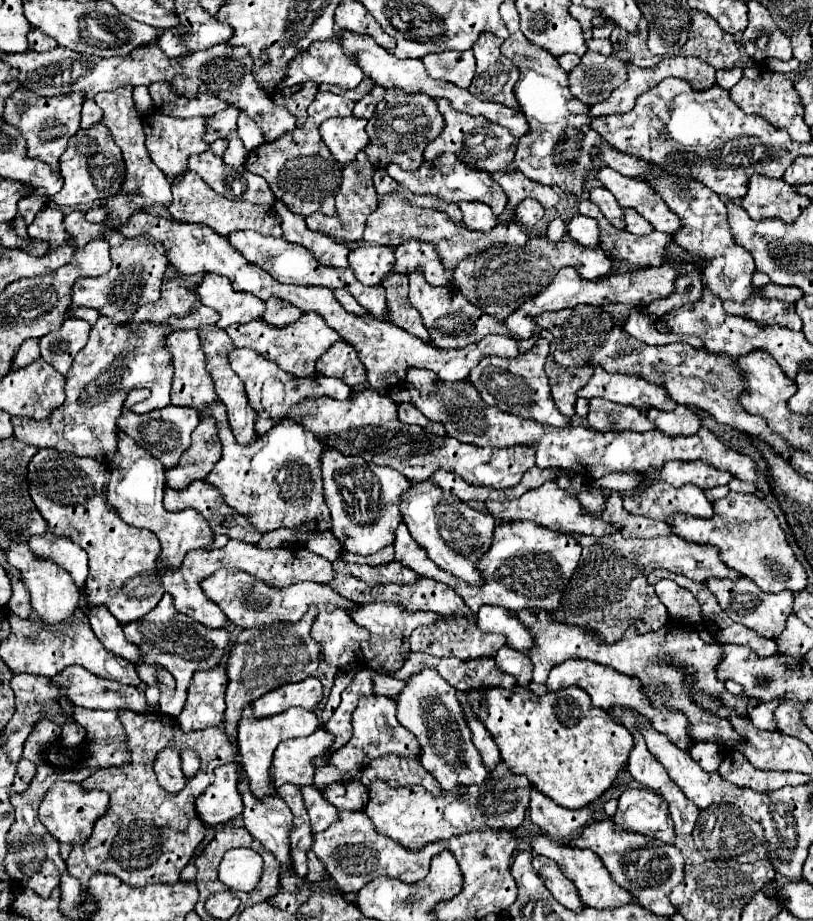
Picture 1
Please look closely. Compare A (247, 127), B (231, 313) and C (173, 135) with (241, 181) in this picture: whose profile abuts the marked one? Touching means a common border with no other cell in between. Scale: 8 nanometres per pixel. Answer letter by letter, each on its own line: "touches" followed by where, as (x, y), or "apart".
A: apart
B: apart
C: touches (192, 155)

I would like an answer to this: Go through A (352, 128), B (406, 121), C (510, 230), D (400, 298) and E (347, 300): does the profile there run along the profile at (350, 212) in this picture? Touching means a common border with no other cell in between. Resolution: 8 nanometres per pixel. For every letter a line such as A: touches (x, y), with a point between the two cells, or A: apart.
A: touches (353, 160)
B: touches (368, 159)
C: touches (366, 219)
D: apart
E: apart

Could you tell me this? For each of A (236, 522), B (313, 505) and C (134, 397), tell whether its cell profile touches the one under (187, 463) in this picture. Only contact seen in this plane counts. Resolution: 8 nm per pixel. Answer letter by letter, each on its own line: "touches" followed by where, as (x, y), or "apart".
A: touches (185, 486)
B: touches (219, 441)
C: apart

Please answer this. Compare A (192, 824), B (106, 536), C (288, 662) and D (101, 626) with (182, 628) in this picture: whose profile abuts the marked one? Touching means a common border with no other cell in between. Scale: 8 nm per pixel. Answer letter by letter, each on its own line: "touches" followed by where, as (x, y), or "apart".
A: touches (166, 713)
B: touches (146, 614)
C: touches (228, 652)
D: touches (134, 644)

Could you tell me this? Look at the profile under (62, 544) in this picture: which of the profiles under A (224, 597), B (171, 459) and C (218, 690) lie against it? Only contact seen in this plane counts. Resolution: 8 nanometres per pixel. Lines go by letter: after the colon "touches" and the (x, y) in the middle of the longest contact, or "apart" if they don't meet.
A: apart
B: apart
C: apart

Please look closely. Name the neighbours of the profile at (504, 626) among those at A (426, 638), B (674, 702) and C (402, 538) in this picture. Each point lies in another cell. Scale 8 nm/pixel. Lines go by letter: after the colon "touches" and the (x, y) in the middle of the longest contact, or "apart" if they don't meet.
A: touches (490, 633)
B: touches (529, 632)
C: touches (496, 605)

